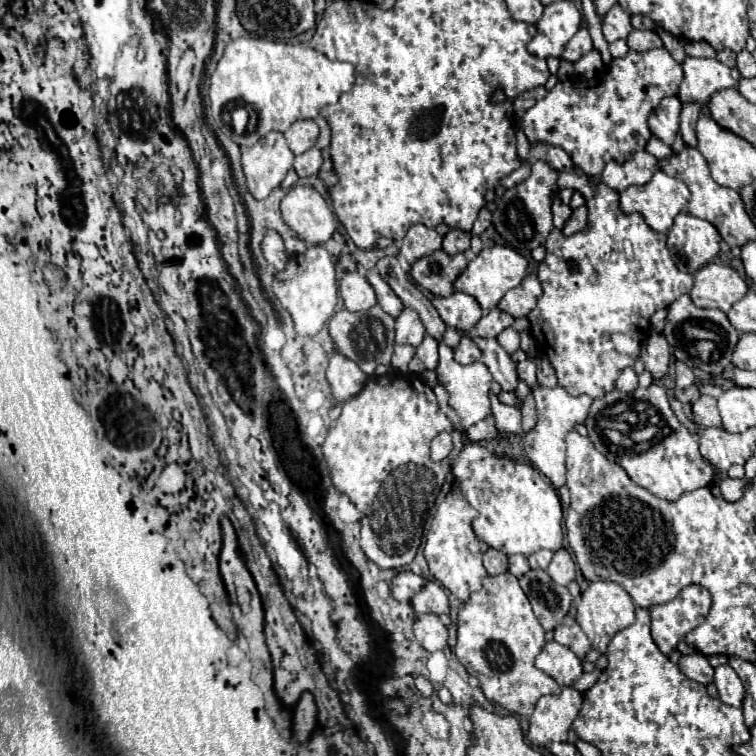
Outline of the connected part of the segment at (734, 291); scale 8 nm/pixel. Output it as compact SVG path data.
M711 262L694 274L691 300L699 308L719 308L727 312L745 294L747 284L731 266Z

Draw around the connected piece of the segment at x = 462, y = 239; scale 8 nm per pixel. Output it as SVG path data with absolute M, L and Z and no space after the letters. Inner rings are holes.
M449 230L443 238L443 250L449 254L457 254L457 252L465 252L469 248L469 240L471 240L471 232L465 230Z

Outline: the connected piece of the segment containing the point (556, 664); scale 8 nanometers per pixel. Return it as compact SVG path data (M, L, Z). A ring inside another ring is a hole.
M547 642L543 652L535 658L535 666L549 674L561 688L571 686L583 676L581 660L565 646L557 642Z

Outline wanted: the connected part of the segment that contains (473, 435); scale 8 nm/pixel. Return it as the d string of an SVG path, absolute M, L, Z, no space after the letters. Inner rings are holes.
M489 416L489 420L483 420L481 424L475 424L473 428L467 430L467 436L471 440L491 440L497 436L497 428L493 422L493 416Z

